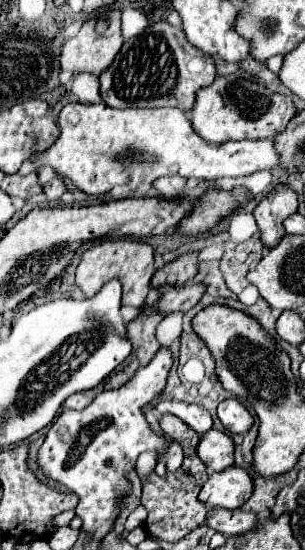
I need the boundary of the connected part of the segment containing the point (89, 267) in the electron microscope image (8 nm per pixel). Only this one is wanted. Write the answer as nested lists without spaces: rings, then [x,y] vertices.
[[[123,238],[121,240],[105,240],[81,254],[81,262],[77,266],[77,286],[83,290],[83,294],[87,298],[91,298],[93,294],[97,294],[101,290],[101,286],[109,278],[119,278],[123,284],[123,304],[139,308],[145,304],[147,292],[149,292],[149,282],[151,282],[153,274],[155,274],[155,266],[153,266],[151,244],[133,242],[127,238],[125,240]]]

